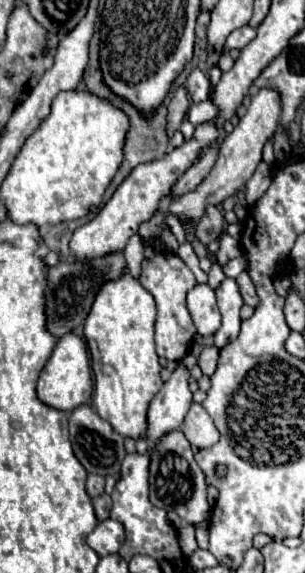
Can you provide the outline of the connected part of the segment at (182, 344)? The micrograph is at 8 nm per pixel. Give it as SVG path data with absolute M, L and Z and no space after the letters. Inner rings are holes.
M159 254L157 258L143 262L143 272L141 272L139 282L155 298L155 304L157 304L157 320L155 320L157 354L167 358L169 362L171 360L179 362L189 352L189 344L193 340L193 334L197 332L185 304L187 292L197 284L195 276L181 258L165 258L163 254Z

